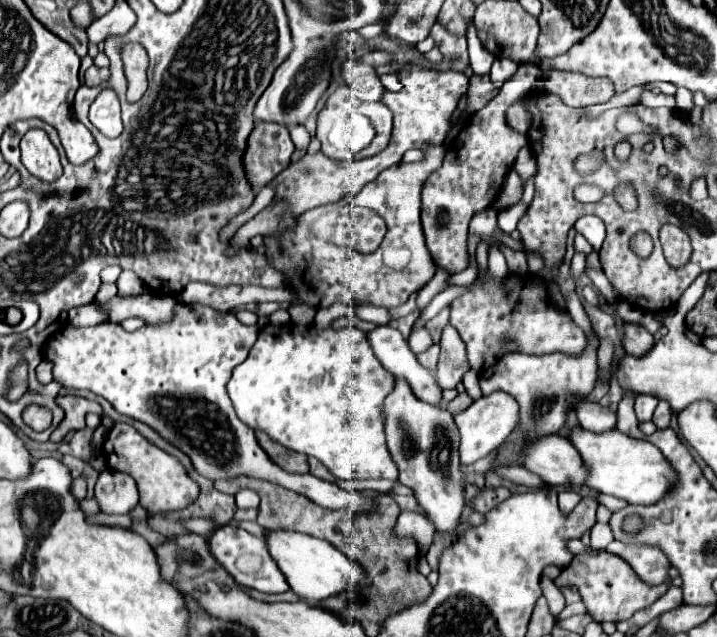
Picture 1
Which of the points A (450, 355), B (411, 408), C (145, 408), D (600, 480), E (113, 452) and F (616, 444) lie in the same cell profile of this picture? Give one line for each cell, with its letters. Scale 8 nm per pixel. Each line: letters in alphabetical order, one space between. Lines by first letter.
A
B
C
D F
E

